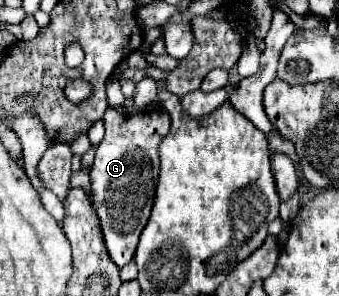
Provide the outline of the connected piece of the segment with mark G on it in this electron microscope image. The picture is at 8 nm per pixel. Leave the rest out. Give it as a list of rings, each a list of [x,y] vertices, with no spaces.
[[[109,108],[103,122],[105,136],[95,150],[95,162],[91,166],[93,208],[101,220],[107,252],[111,260],[123,268],[133,260],[139,236],[151,216],[159,180],[159,142],[167,136],[171,118],[163,108],[139,112],[135,116],[123,116]]]

